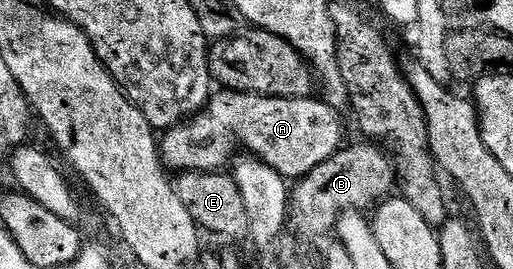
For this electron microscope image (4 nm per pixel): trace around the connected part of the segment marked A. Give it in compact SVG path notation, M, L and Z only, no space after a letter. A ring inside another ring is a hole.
M222 89L214 93L205 107L192 118L164 131L159 138L161 161L170 172L191 170L224 171L234 161L238 153L237 145L245 142L252 157L263 164L275 168L286 180L300 180L310 174L319 164L342 149L346 141L345 130L341 127L342 115L328 102L312 98L268 98L258 94L241 94L238 90Z

